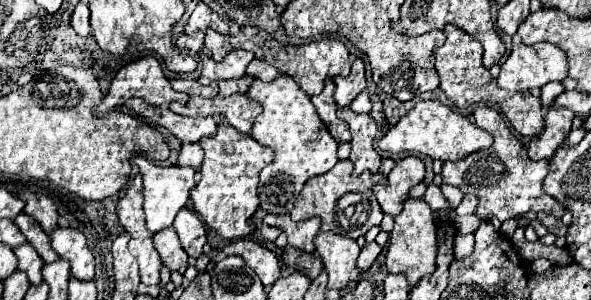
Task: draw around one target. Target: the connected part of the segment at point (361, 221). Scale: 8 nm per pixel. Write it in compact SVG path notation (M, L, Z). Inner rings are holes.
M342 159L334 165L334 169L330 169L330 173L324 173L324 175L318 175L318 177L312 177L310 181L306 181L302 193L298 195L298 201L294 203L290 217L294 221L320 217L322 231L336 231L344 237L358 239L360 235L366 235L366 231L372 225L380 225L380 221L384 217L378 201L370 199L372 185L384 183L384 181L386 181L386 177L382 173L370 173L370 171L354 177L352 175L352 161ZM346 193L362 193L362 195L346 195Z

